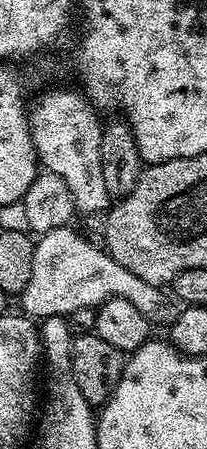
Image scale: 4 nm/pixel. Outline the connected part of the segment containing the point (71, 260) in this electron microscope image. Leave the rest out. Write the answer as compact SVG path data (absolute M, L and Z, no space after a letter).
M71 226L50 229L50 233L39 236L35 240L34 269L30 269L30 281L26 281L26 289L18 296L19 310L23 314L33 320L43 321L54 315L67 317L74 309L97 308L108 299L125 299L130 301L130 305L138 308L138 313L142 313L142 317L146 317L149 324L171 324L176 318L178 307L166 294L164 287L150 285L150 281L142 281L142 277L130 273L130 269L122 269L122 265L118 265L118 261L114 261L114 257L110 257L103 246L95 247L86 236L79 235L78 232L72 230Z

